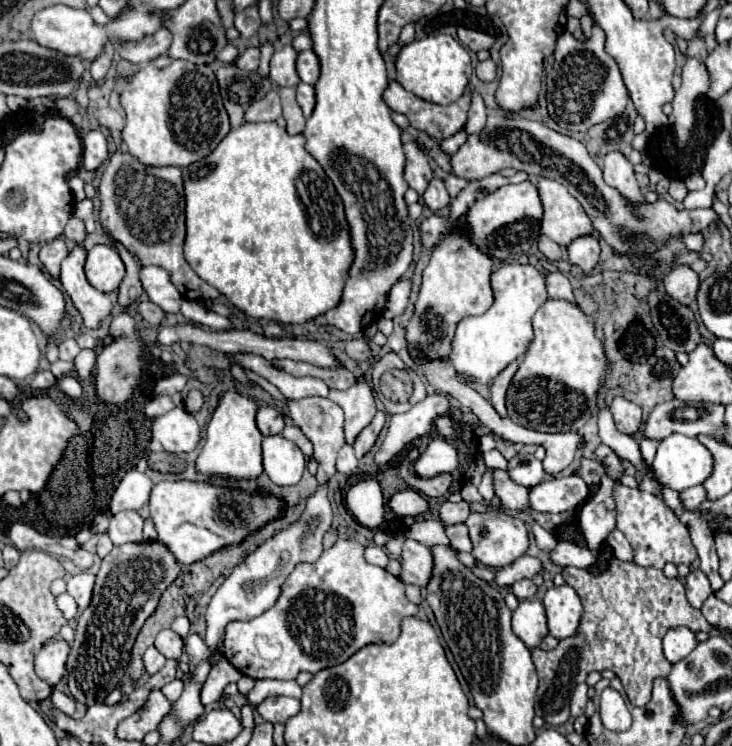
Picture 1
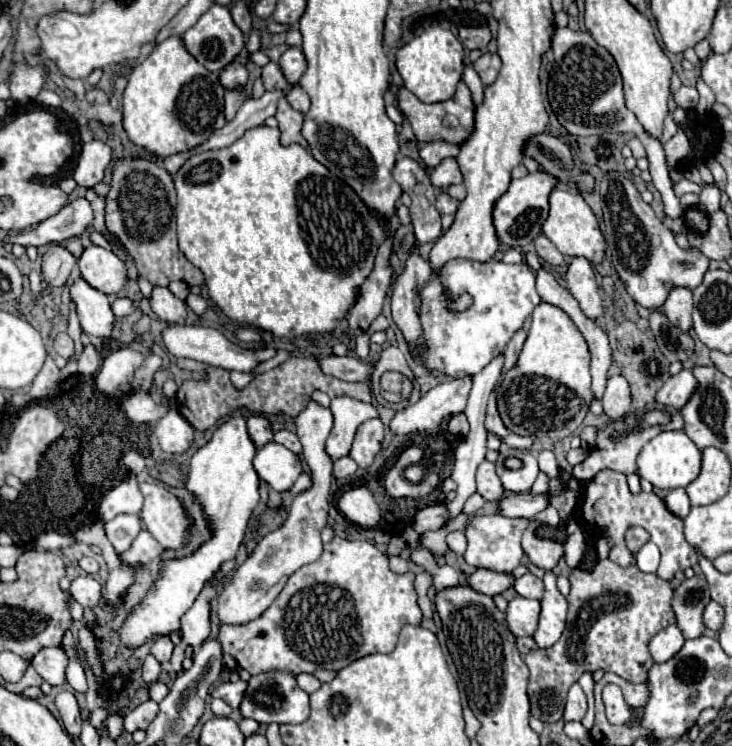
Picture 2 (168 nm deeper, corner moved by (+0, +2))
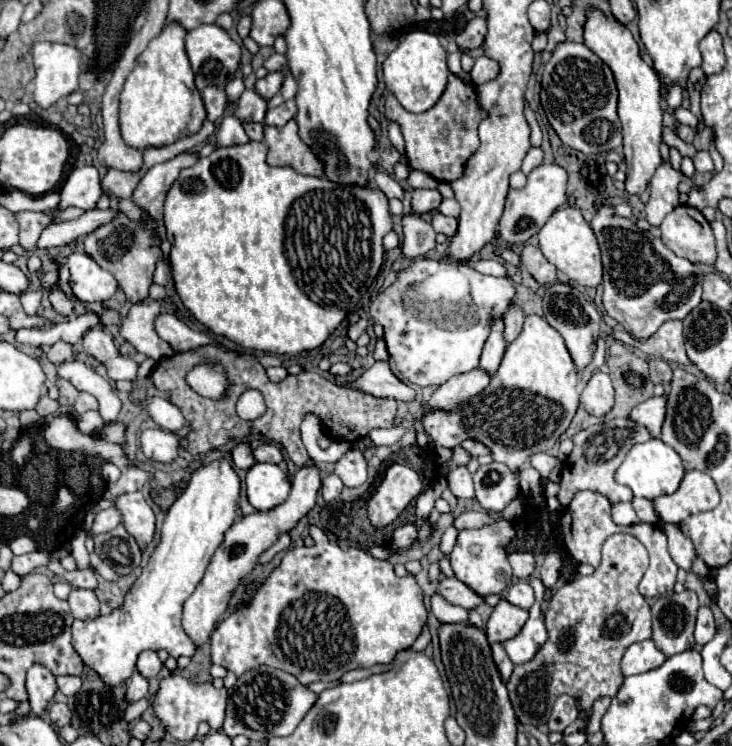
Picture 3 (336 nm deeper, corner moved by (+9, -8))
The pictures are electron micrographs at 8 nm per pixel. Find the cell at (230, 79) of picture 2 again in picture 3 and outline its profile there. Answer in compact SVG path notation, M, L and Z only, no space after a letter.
M209 86L201 92L201 98L203 98L203 104L205 104L205 110L207 110L207 120L211 122L219 122L223 112L225 112L225 104L227 104L227 98L225 98L225 92L217 86Z

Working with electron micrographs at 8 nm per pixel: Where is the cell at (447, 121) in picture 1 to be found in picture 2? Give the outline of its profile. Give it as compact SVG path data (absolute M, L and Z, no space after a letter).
M464 82L458 84L454 98L446 100L446 102L436 102L436 104L424 104L420 102L410 90L406 90L404 86L398 88L398 110L406 116L406 120L410 122L416 138L420 142L432 142L432 140L446 140L446 142L454 142L454 144L462 144L474 130L474 102L470 98L470 90L466 88Z

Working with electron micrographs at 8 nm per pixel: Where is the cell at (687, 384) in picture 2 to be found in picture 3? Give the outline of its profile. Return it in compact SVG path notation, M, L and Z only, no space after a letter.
M665 396L649 398L641 404L637 404L631 410L631 420L651 432L653 438L661 436L661 426L665 420Z

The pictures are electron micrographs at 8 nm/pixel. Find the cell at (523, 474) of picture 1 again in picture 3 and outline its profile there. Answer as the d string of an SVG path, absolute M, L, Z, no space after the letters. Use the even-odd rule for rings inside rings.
M491 462L487 466L481 466L473 474L473 484L475 484L475 498L481 504L483 510L489 514L499 514L505 510L505 506L519 496L519 478L505 466ZM489 472L497 472L499 480L495 484L485 484L485 476Z

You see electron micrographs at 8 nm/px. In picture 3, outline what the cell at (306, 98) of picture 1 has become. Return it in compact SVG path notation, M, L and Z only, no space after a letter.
M287 100L277 108L269 108L265 114L263 124L265 126L285 126L293 116L297 114L297 104L295 100Z

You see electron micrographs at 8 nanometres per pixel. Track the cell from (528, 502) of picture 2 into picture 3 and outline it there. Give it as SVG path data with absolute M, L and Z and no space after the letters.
M463 512L453 520L453 526L457 530L465 530L465 528L479 528L483 524L491 524L495 522L495 516L487 514L487 512Z

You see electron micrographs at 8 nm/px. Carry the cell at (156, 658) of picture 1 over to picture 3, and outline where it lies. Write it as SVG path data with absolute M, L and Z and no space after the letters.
M133 672L133 676L129 678L127 682L127 702L137 702L141 698L147 698L147 690L149 690L149 684L147 680L139 674L139 672Z

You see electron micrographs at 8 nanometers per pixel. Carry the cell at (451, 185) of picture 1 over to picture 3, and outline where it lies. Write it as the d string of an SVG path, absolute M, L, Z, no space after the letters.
M449 198L449 200L443 200L441 206L439 206L439 212L445 214L445 216L453 216L453 218L459 218L459 202L455 198Z

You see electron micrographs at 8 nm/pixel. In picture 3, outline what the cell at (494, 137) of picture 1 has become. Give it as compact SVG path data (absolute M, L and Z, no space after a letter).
M415 190L411 198L411 208L415 214L427 214L437 210L441 204L441 194L437 190Z

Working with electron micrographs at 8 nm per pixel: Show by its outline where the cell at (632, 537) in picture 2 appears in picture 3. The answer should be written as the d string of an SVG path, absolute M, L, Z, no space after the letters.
M613 534L603 544L603 558L593 576L579 576L553 592L549 608L545 612L545 626L549 636L547 642L533 656L533 660L515 666L507 682L509 700L521 724L539 726L539 720L549 716L557 696L561 694L573 696L577 700L577 708L585 710L585 718L591 716L591 708L597 698L613 698L617 694L619 686L623 684L623 674L619 668L623 652L631 644L647 640L651 636L651 608L638 590L639 579L642 579L647 566L649 556L645 552L645 546L635 536Z

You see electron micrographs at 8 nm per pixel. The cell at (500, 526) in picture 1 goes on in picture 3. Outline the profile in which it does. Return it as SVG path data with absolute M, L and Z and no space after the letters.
M497 518L493 524L481 528L461 530L453 552L449 554L449 562L455 572L455 578L459 578L463 584L467 584L473 592L477 592L483 598L489 594L501 594L511 584L513 578L505 552L505 546L513 540L513 536L515 530L505 518Z

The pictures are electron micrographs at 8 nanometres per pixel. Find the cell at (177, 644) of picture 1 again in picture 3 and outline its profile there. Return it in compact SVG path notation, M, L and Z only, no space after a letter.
M145 650L145 652L139 654L139 658L137 658L137 670L139 670L141 676L145 676L147 680L149 680L149 678L155 678L161 668L163 668L163 664L161 664L161 660L157 658L157 652Z

